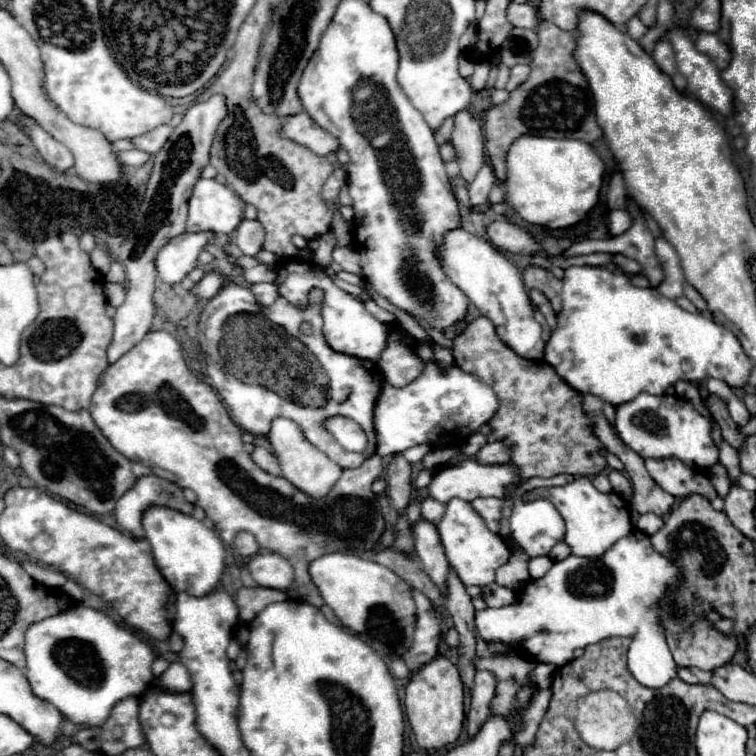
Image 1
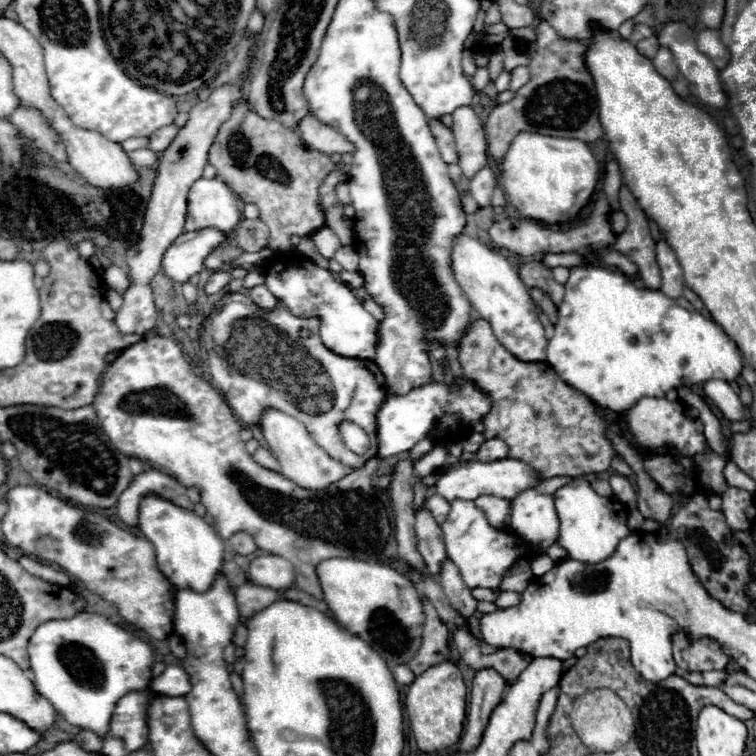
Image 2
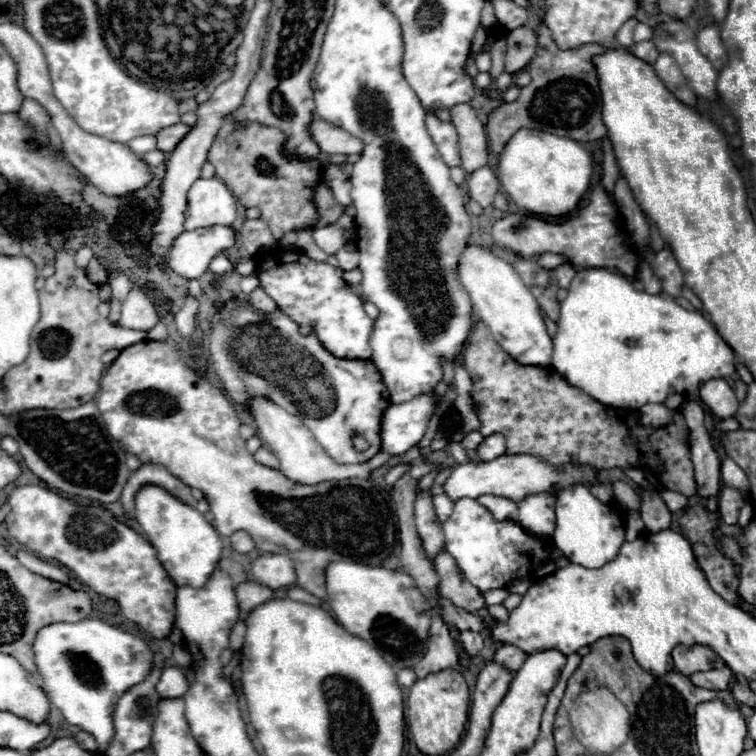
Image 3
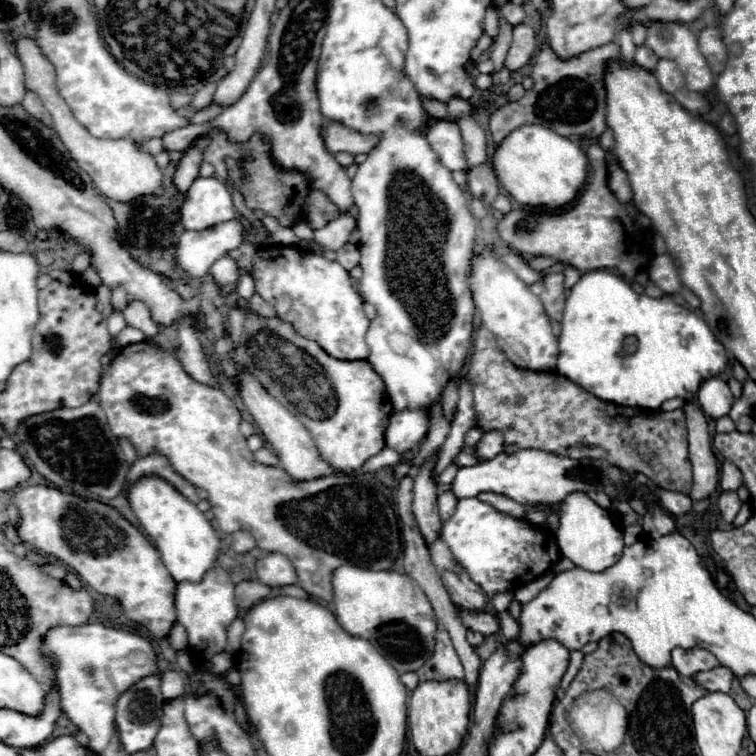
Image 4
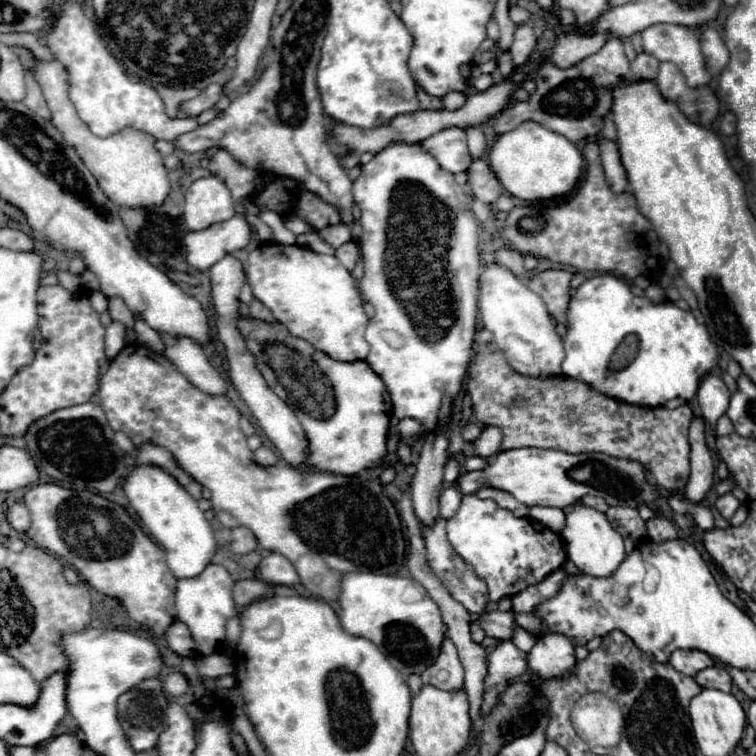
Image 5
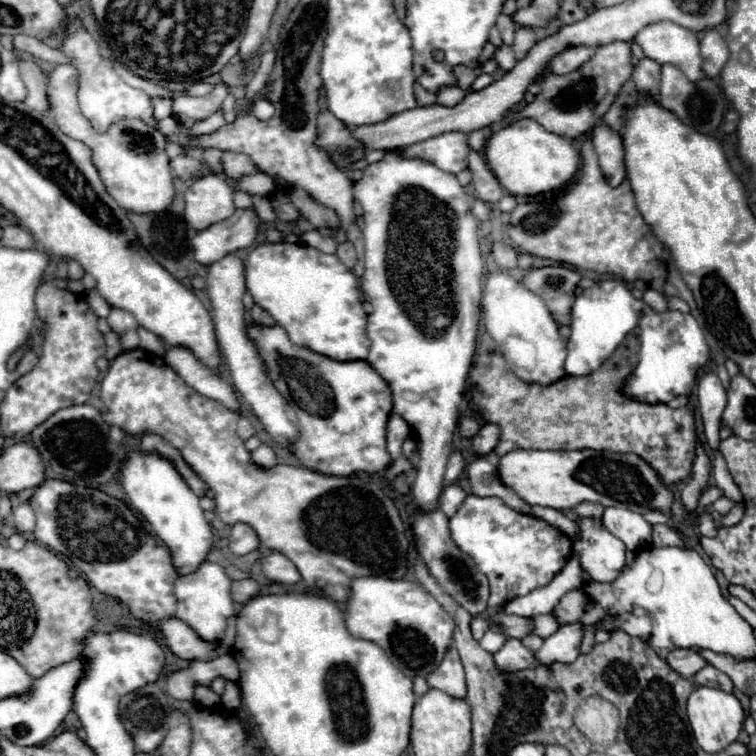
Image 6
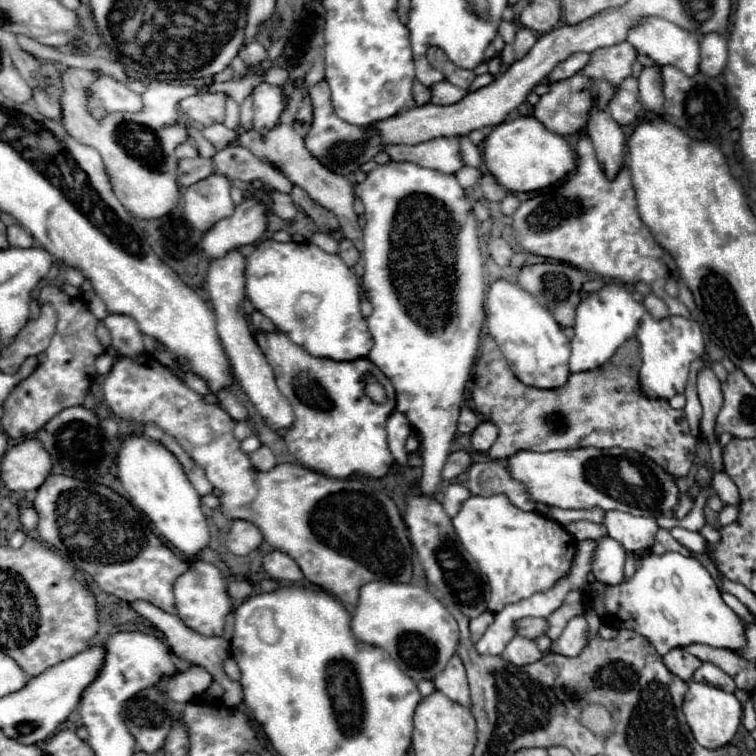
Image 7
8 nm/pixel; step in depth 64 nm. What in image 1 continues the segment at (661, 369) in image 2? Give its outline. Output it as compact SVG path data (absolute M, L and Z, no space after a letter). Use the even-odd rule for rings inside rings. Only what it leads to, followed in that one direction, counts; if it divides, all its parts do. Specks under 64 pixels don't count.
M604 266L566 268L562 310L558 312L558 326L546 344L544 360L574 390L594 394L612 406L626 404L642 392L662 396L666 388L678 380L698 382L706 378L720 378L732 388L742 388L748 382L752 368L740 342L730 330L704 318L700 312L686 312L674 300L664 298L656 288L638 288L630 284L630 278L624 272L612 272Z

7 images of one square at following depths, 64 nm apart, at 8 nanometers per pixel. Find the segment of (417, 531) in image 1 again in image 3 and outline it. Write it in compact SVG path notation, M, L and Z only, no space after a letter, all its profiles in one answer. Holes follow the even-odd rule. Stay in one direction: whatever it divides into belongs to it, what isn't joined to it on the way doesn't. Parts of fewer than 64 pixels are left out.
M418 490L414 502L414 516L416 516L416 530L424 542L424 550L428 558L434 558L444 548L444 534L442 524L436 518L430 492Z

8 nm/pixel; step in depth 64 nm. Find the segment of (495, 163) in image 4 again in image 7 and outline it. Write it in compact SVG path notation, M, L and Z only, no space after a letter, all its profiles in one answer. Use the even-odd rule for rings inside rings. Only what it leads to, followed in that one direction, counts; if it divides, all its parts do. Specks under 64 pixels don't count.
M516 116L510 122L494 126L484 140L482 156L488 172L510 192L534 192L546 188L574 170L574 152L568 142L560 134L550 132L534 116Z

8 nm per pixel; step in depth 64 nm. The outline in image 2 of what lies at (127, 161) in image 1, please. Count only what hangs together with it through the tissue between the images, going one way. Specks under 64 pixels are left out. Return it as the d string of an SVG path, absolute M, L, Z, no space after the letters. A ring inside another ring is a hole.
M134 150L134 152L130 152L128 154L130 158L132 158L132 164L134 166L138 166L138 168L142 168L142 166L152 166L152 164L156 164L156 160L158 160L158 154L156 152L152 152L152 150Z

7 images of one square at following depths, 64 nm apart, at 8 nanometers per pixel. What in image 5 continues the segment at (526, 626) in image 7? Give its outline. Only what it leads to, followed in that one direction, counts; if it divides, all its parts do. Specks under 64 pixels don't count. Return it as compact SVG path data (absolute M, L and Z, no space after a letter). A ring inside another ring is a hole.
M502 610L486 612L476 622L480 622L484 626L484 632L488 636L494 636L494 638L500 638L500 640L510 640L512 634L514 634L514 628L518 626L514 612L502 612Z

